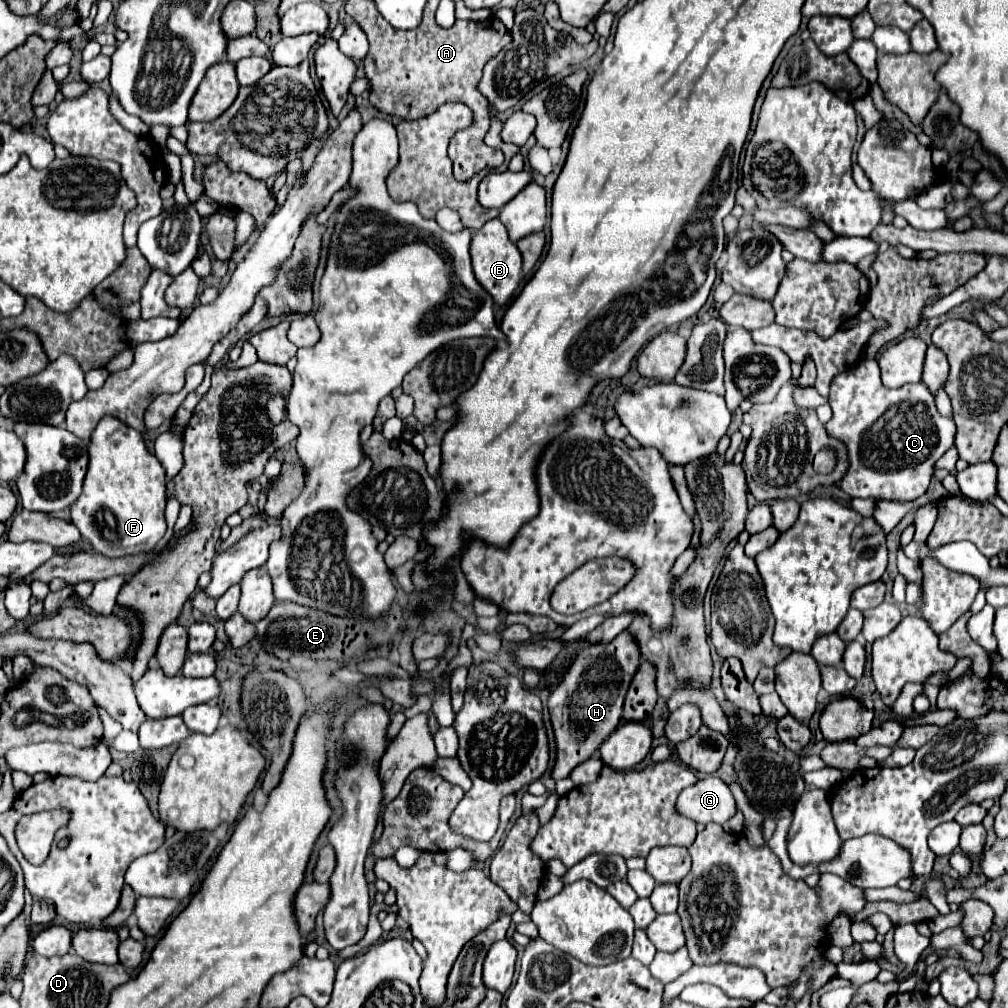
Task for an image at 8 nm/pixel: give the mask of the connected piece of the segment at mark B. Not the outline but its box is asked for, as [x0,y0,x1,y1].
[470,218,522,304]

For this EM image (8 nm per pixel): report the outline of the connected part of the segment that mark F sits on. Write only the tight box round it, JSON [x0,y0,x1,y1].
[72,416,166,558]

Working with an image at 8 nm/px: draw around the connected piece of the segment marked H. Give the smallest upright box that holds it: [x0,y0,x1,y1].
[548,632,640,780]

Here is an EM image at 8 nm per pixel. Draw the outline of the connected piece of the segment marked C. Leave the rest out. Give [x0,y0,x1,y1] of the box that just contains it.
[826,360,956,504]

